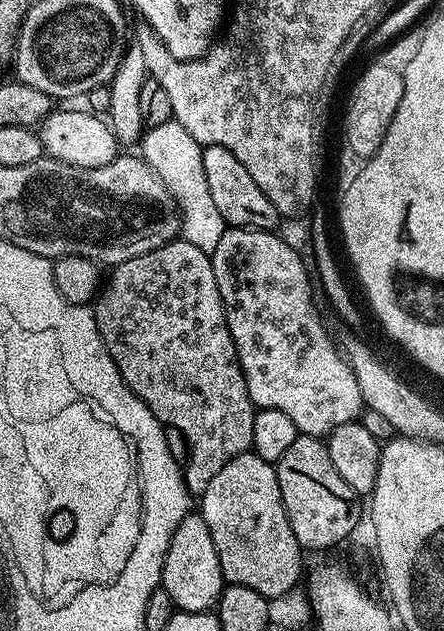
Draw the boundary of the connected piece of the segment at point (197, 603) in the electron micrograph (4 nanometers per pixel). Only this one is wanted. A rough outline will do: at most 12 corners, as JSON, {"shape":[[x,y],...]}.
{"shape":[[178,522],[160,583],[181,612],[211,612],[226,581],[210,526]]}

